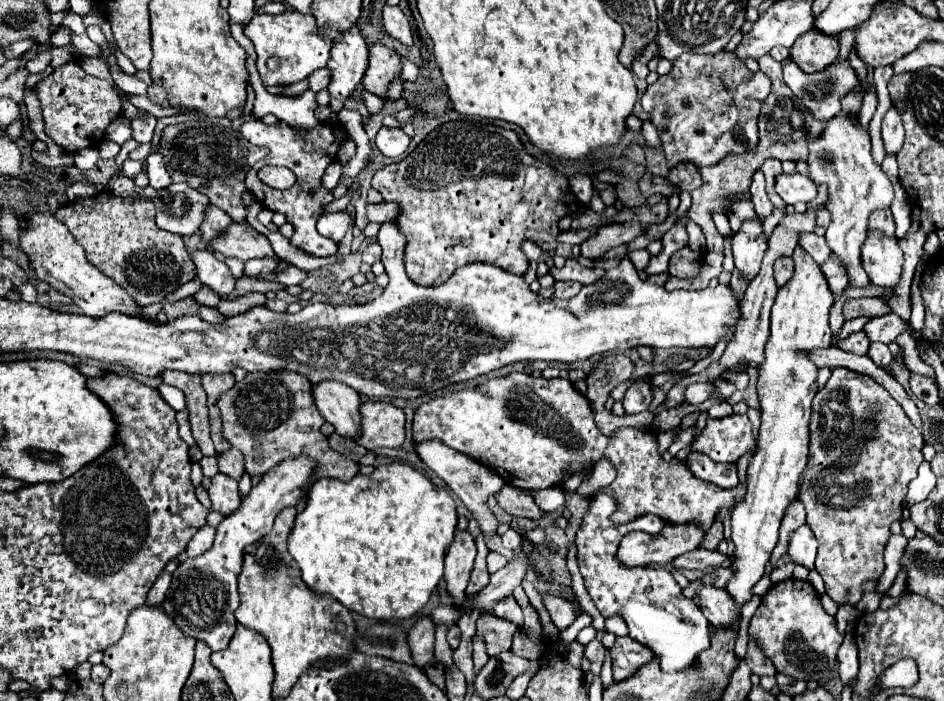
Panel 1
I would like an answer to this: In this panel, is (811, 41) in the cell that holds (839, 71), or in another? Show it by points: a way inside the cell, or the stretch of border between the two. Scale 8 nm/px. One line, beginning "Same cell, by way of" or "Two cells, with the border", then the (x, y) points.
Two cells, with the border (791, 59), (800, 68), (803, 68), (804, 72), (809, 73), (821, 72), (824, 68), (835, 62)

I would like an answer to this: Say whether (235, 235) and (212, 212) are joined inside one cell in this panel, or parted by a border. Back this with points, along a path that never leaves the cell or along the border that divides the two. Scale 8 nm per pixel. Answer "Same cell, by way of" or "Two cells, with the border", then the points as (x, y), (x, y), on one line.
Two cells, with the border (215, 251), (214, 247), (212, 246), (212, 242), (218, 236), (220, 236), (220, 234), (223, 231), (226, 231), (234, 223)

